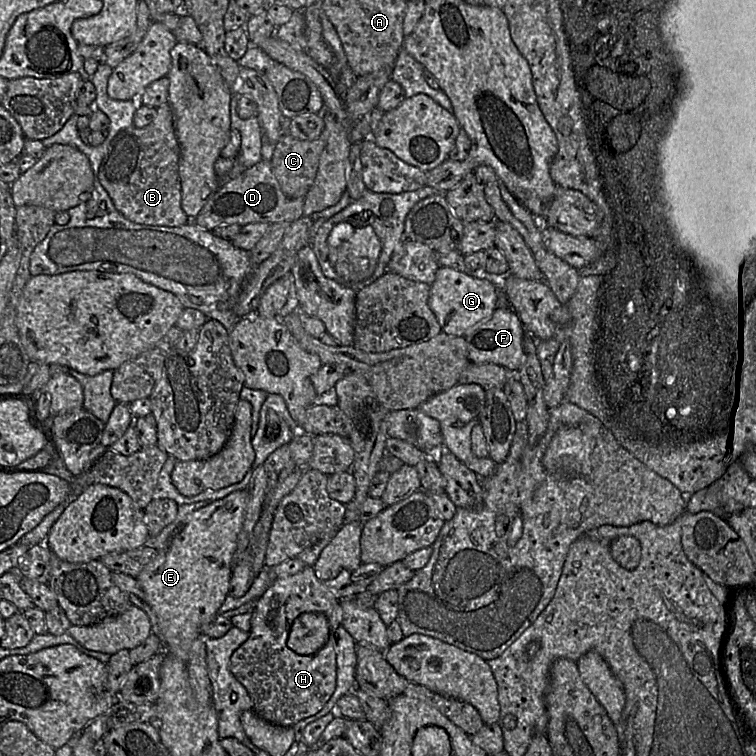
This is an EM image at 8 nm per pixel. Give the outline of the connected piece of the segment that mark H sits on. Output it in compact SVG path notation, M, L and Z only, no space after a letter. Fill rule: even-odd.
M312 567L294 575L276 578L264 594L255 601L252 611L251 628L248 639L231 655L230 671L234 677L247 689L252 701L253 711L267 722L291 727L297 722L318 713L331 698L336 688L336 653L335 634L342 626L343 607L340 600L319 580ZM305 612L321 612L329 622L330 641L312 655L299 655L287 647L287 638L294 620Z

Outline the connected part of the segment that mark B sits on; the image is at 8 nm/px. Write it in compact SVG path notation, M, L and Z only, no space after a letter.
M169 104L156 108L153 121L143 128L127 127L111 141L96 180L107 191L116 209L138 224L176 227L191 222L181 207L180 147Z

